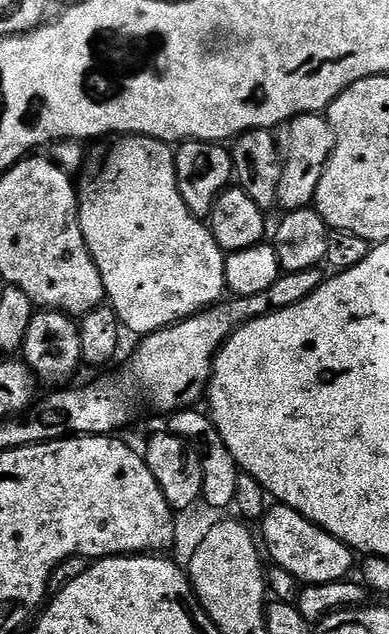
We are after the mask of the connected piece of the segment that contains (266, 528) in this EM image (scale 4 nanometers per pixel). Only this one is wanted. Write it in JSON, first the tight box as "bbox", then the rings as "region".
{"bbox":[260,503,356,585],"region":[[[275,503],[267,507],[266,515],[260,521],[260,527],[262,527],[260,540],[264,545],[265,555],[269,559],[270,556],[274,559],[273,567],[288,570],[288,574],[292,574],[292,578],[296,578],[299,585],[336,582],[349,577],[350,567],[356,559],[351,548],[325,532],[319,524],[313,524],[308,518],[292,510],[287,504]]]}

